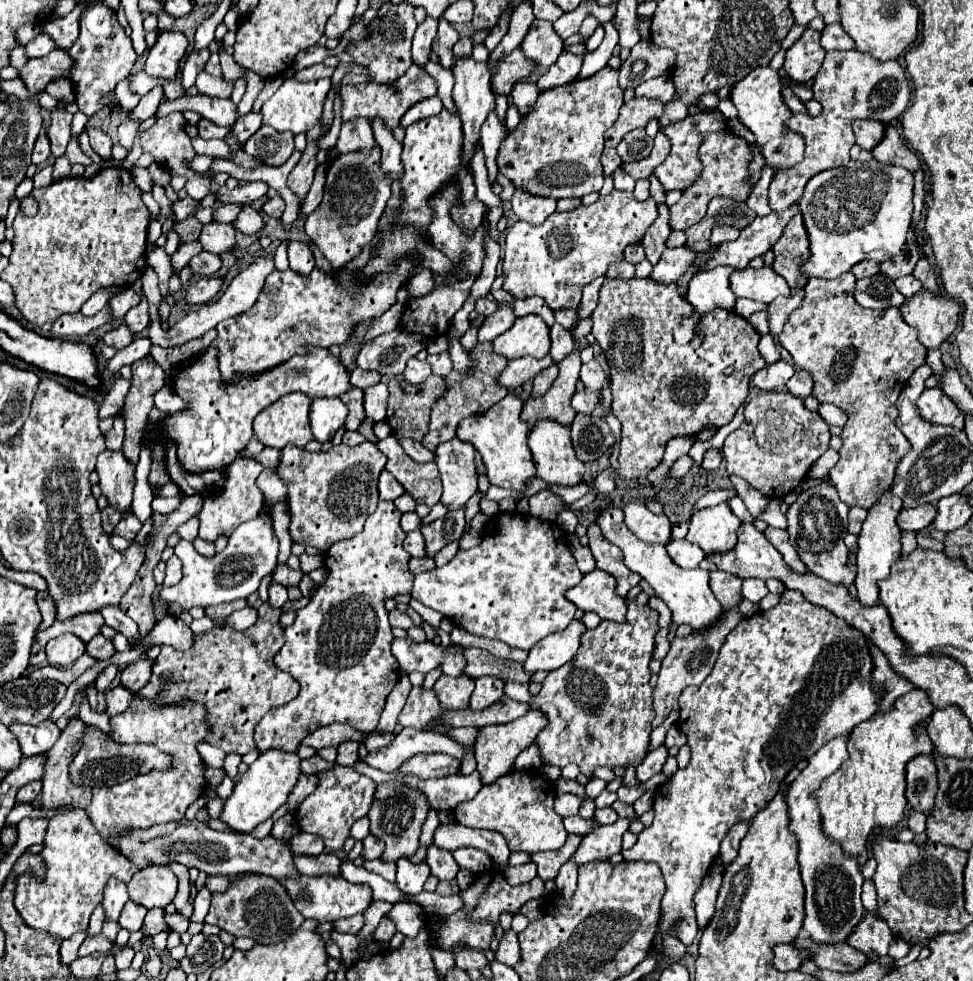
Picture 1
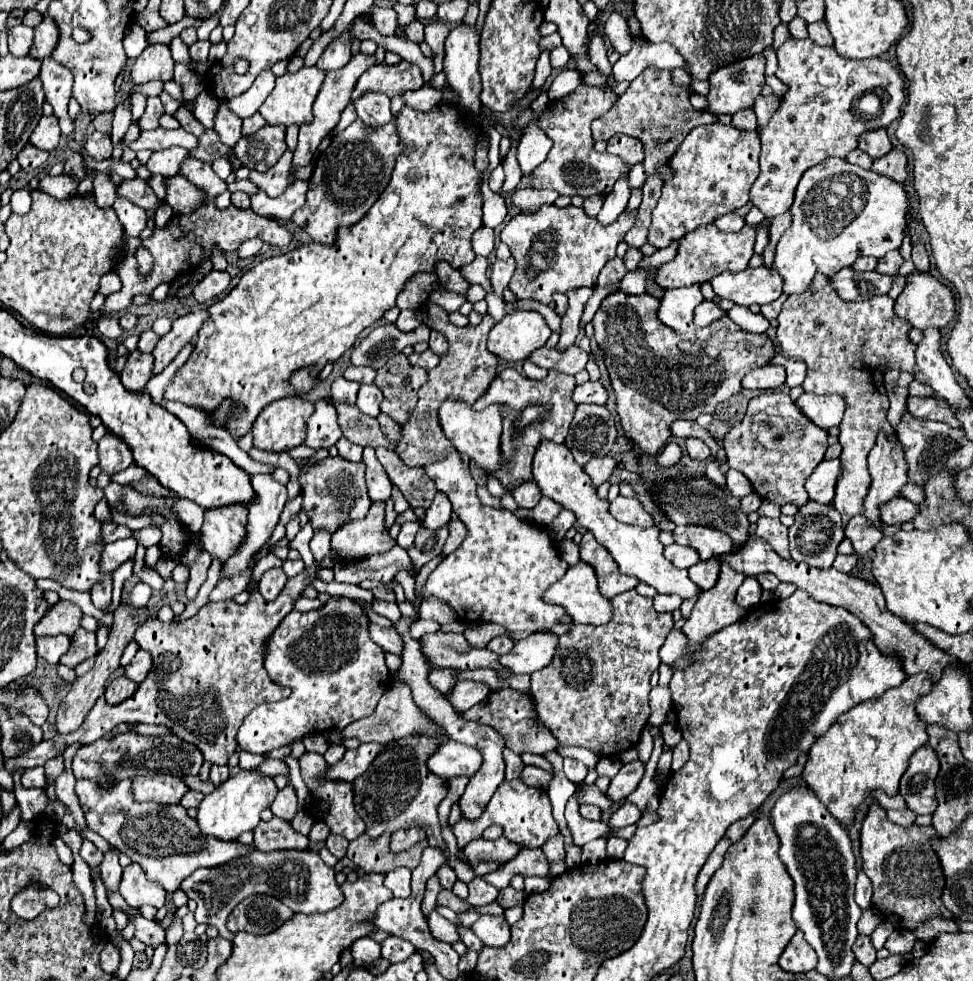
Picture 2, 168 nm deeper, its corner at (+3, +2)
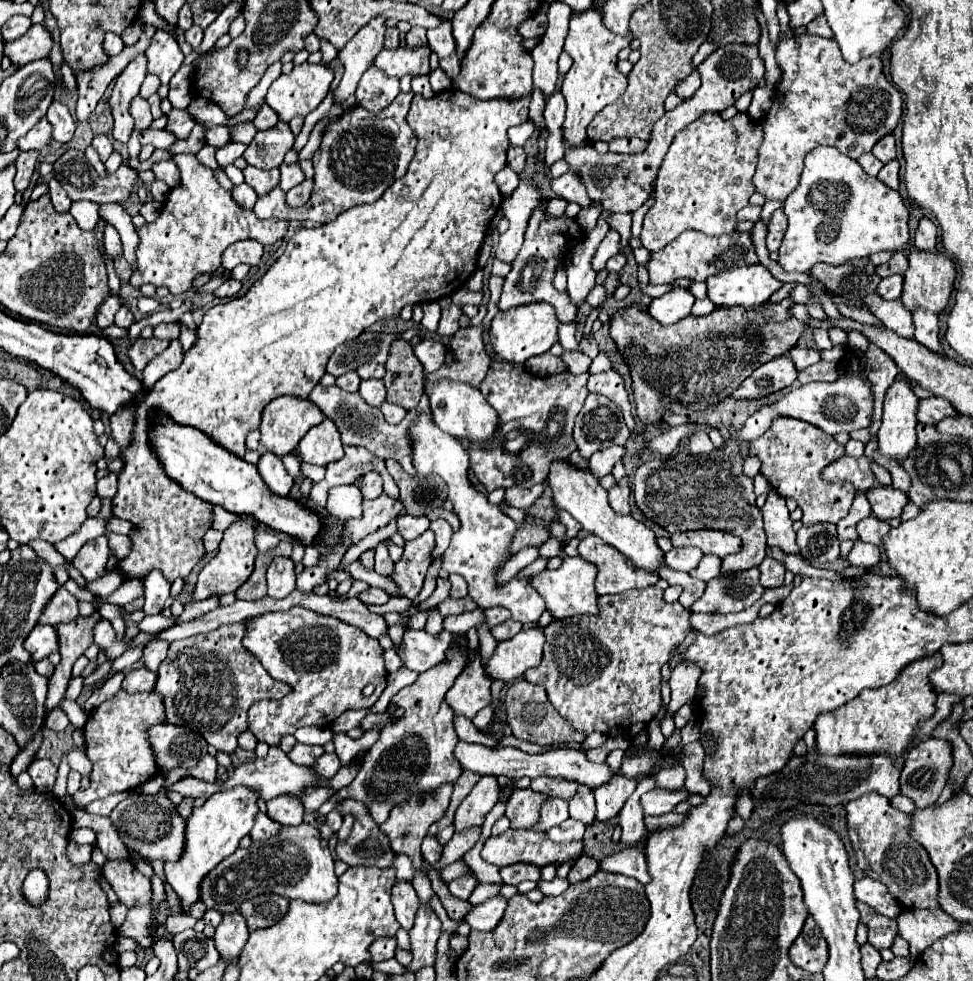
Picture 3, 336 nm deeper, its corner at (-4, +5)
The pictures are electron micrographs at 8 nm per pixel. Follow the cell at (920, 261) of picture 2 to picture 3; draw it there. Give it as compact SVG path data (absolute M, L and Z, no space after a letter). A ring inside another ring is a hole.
M928 218L920 220L920 226L914 236L914 246L920 252L932 252L936 248L936 226Z

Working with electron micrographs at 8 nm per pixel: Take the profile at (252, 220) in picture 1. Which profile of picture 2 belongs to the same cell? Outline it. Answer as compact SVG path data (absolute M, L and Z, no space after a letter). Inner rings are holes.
M187 157L179 169L179 173L191 181L197 189L201 189L205 193L203 203L189 215L173 215L171 221L167 223L167 227L159 229L153 227L153 235L149 239L143 239L143 247L151 253L153 257L153 269L147 275L139 273L139 265L135 257L123 257L117 265L115 265L115 273L121 277L123 287L117 293L111 293L103 305L103 313L119 313L123 309L127 309L131 305L131 299L139 293L151 295L153 289L161 283L171 283L175 281L177 275L187 273L187 265L191 269L197 269L205 259L211 259L213 249L217 247L221 253L231 253L235 251L243 241L259 237L265 243L277 245L281 249L287 249L291 243L291 233L279 225L277 221L271 221L267 217L255 215L251 209L243 211L243 209L235 209L235 207L227 207L227 209L217 209L215 207L215 197L227 190L227 184L220 179L213 169L203 163L197 161L193 157Z

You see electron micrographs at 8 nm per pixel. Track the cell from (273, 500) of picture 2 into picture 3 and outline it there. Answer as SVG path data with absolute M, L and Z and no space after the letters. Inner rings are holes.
M264 452L260 462L258 462L258 472L260 472L262 480L268 484L272 494L288 496L288 492L290 492L290 488L294 484L294 478L286 472L282 460L276 454Z

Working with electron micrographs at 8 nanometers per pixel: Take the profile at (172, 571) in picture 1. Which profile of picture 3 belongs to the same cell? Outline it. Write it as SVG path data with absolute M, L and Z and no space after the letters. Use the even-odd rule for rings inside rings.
M210 528L210 530L204 534L204 550L206 550L206 552L216 552L220 540L222 540L222 532Z

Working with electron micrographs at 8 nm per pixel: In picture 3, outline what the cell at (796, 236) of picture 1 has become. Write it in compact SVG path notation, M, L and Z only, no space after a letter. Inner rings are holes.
M778 208L774 214L772 214L772 220L768 224L768 236L766 236L766 246L770 252L778 252L780 244L782 244L782 238L784 238L784 232L786 232L786 214L782 208Z

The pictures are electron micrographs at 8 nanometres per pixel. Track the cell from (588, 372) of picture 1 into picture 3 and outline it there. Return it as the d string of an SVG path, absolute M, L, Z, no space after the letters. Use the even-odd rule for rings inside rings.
M576 348L576 350L564 350L562 352L562 362L566 364L566 368L568 368L568 372L572 372L572 374L582 374L582 372L588 372L588 368L590 368L590 358L580 350L580 348Z

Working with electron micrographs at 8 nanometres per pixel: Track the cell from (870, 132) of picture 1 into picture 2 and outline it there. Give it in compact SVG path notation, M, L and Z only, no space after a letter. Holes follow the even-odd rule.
M877 129L877 131L863 133L863 135L861 135L861 139L859 139L859 149L863 149L869 157L879 159L879 157L887 155L887 153L893 149L893 145L891 145L891 141L889 141L889 137L887 137L887 131L885 131L885 129L883 129L883 131Z

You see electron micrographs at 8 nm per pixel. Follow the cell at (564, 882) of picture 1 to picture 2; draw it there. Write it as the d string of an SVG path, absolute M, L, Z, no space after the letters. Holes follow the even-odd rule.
M559 831L555 837L551 837L541 849L543 849L543 853L545 853L545 857L547 857L549 861L561 861L561 859L565 857L565 845L563 845L563 835L561 835L561 831Z

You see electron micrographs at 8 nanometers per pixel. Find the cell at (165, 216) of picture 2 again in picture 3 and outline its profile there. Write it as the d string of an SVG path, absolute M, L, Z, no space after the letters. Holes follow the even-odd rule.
M155 179L155 181L150 186L150 192L154 200L163 204L167 199L167 193L169 192L168 186L161 180Z

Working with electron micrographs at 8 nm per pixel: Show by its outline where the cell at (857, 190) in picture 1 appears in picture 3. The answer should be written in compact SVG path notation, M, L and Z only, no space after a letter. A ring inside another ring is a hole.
M818 146L804 160L804 172L796 190L788 196L784 204L784 212L788 216L788 230L784 242L778 250L778 264L784 272L804 272L808 274L814 264L828 262L832 266L842 266L852 258L864 258L882 250L898 252L910 240L908 228L908 210L904 206L904 198L898 190L888 188L878 178L866 174L860 164L844 154L838 148Z

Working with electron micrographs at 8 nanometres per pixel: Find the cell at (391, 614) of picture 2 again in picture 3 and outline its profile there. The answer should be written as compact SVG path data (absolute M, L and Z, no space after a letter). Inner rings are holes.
M368 588L366 592L360 594L360 600L366 604L386 604L390 600L390 596L380 588Z

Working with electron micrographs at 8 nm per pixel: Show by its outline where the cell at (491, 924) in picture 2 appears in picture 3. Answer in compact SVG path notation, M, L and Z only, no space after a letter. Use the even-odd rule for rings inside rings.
M494 896L478 906L474 906L466 914L466 922L472 930L494 930L506 912L506 900L502 896Z

